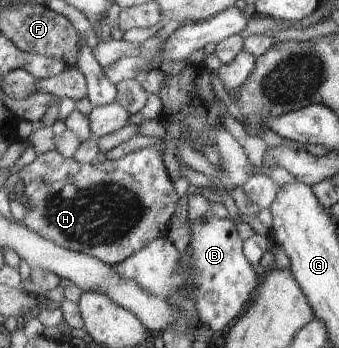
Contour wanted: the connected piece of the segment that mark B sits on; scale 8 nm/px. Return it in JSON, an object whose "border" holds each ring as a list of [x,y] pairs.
{"border":[[[211,211],[211,214],[196,219],[191,225],[190,247],[186,251],[178,251],[176,247],[166,238],[160,237],[149,246],[145,246],[142,250],[136,251],[130,255],[123,263],[115,266],[116,271],[136,283],[136,285],[150,291],[152,295],[158,295],[164,299],[176,297],[176,295],[186,295],[190,293],[198,317],[201,323],[206,323],[213,332],[222,331],[225,327],[232,324],[234,319],[241,316],[244,312],[246,303],[252,299],[254,288],[259,286],[260,277],[256,275],[256,271],[252,269],[243,253],[243,241],[236,230],[236,223],[231,219],[222,219],[218,211]]]}

